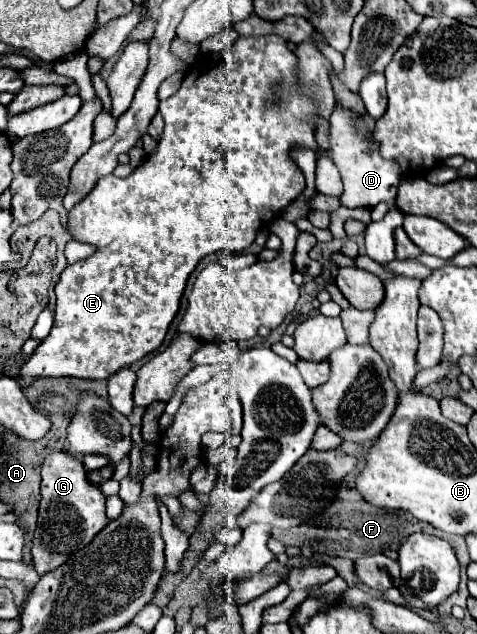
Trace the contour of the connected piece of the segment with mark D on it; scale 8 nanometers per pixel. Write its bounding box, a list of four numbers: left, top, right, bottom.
[330,106,400,208]

